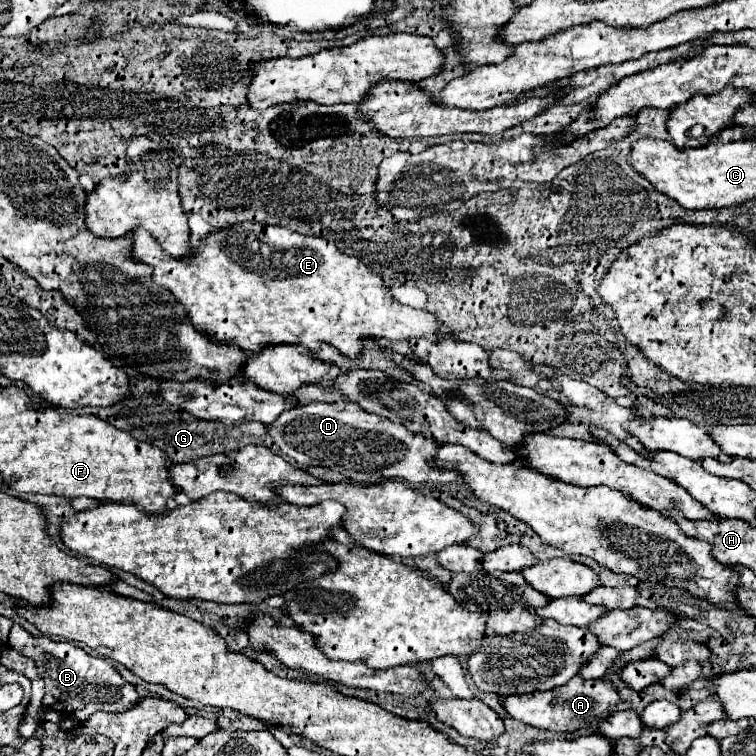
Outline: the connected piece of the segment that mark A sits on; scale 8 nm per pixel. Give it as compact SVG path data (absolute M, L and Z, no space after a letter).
M581 676L571 678L571 682L557 686L549 692L531 692L531 694L519 694L509 696L503 700L505 710L535 728L551 730L551 732L577 732L583 728L589 728L589 734L599 732L599 724L603 722L603 710L609 710L609 716L613 714L613 708L621 702L617 688L609 680L583 680Z

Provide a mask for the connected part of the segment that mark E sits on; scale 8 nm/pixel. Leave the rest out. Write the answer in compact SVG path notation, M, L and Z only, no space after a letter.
M237 222L209 232L199 240L197 248L183 258L171 258L147 230L133 230L131 258L143 264L151 264L151 280L157 286L165 286L175 300L187 310L187 316L195 330L211 336L219 344L239 346L249 352L257 352L267 344L301 344L309 350L317 350L327 342L341 354L357 358L361 354L361 340L387 338L403 340L413 336L425 336L437 340L437 320L427 310L415 310L399 304L387 290L381 276L371 272L359 258L341 252L333 242L319 236L303 236L281 226L267 226L255 222Z

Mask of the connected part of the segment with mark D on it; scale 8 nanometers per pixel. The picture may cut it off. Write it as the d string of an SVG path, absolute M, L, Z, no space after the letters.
M311 402L305 406L295 406L285 410L271 426L267 426L269 436L275 440L279 452L287 458L293 458L299 466L327 466L341 472L343 476L355 482L381 482L381 480L401 480L405 484L435 484L435 482L453 482L461 480L461 474L451 470L439 470L433 466L433 456L437 442L425 438L423 434L408 431L399 423L389 422L377 414L365 412L355 402Z

